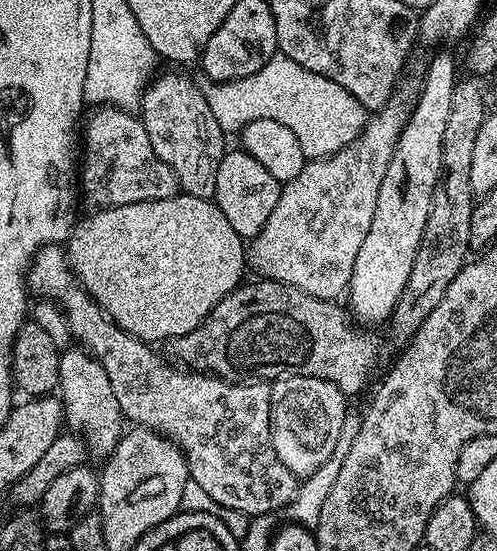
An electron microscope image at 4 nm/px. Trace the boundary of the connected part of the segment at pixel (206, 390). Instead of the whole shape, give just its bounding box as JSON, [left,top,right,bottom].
[25,244,299,517]

